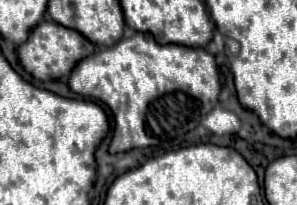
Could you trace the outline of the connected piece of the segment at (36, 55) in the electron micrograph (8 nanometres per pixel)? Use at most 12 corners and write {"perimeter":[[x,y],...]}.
{"perimeter":[[44,20],[18,46],[24,70],[60,80],[94,44]]}

